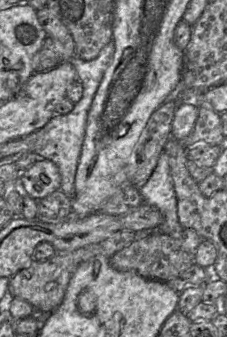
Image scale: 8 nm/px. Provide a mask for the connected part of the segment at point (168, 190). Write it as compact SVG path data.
M161 153L152 175L139 192L145 204L156 207L163 217L157 230L169 236L177 236L183 228L178 219L177 197L166 153Z

